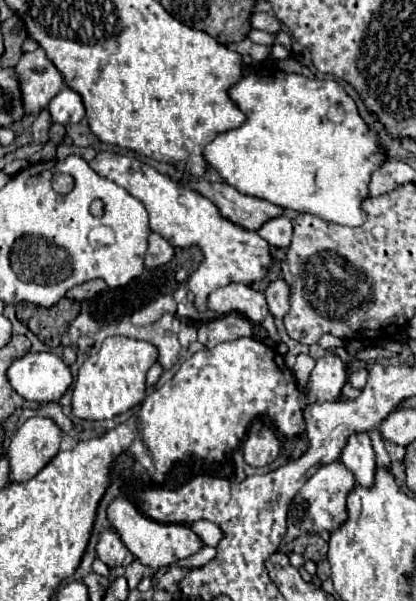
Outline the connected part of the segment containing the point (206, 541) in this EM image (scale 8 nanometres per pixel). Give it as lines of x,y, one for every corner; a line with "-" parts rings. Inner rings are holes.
197,521
191,525
191,529
195,529
195,533
199,535
203,547
215,547
221,539
221,529
217,529
217,525
213,525
211,521

